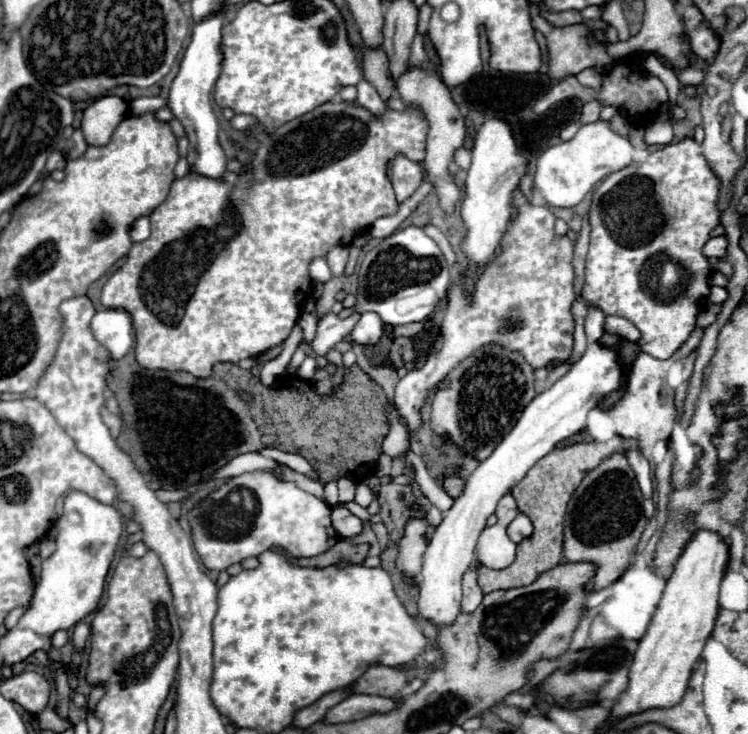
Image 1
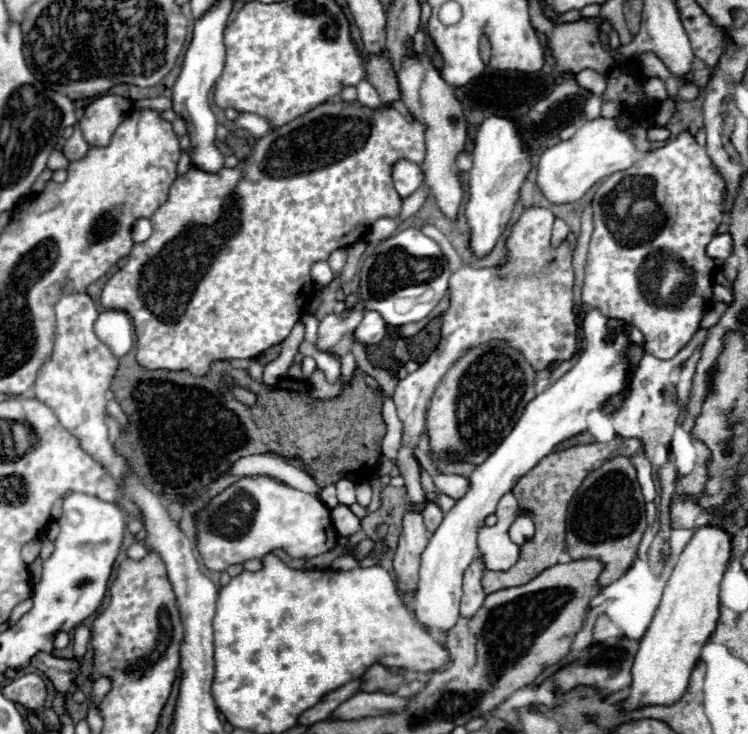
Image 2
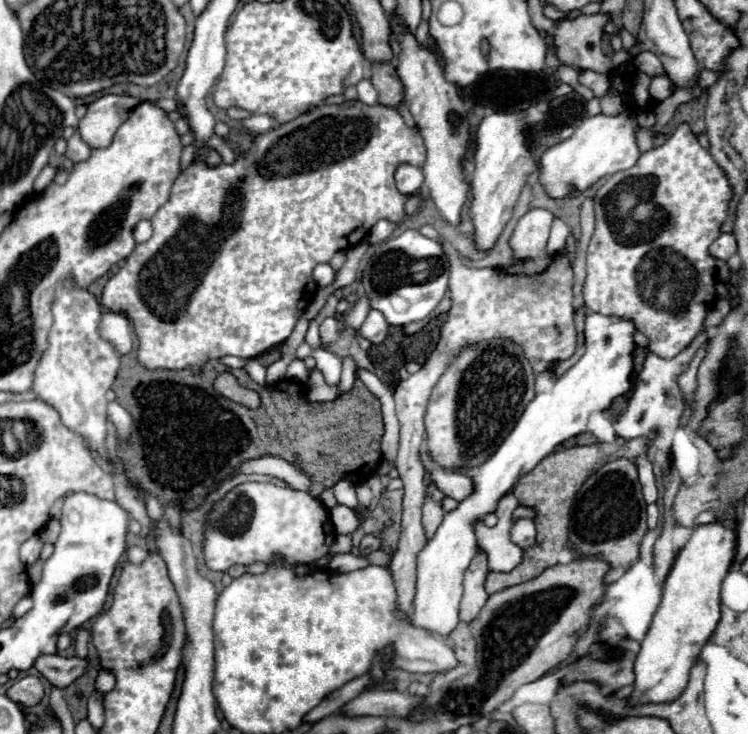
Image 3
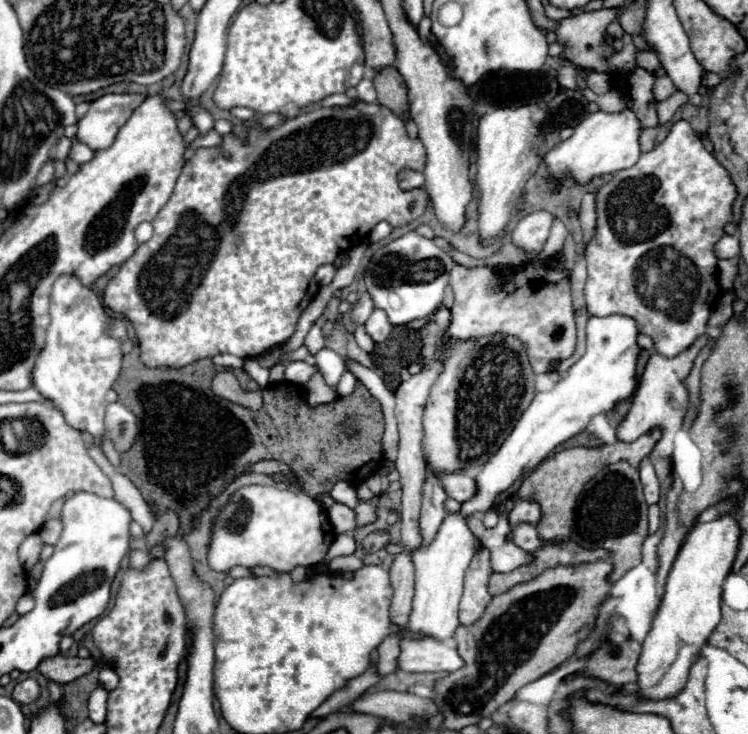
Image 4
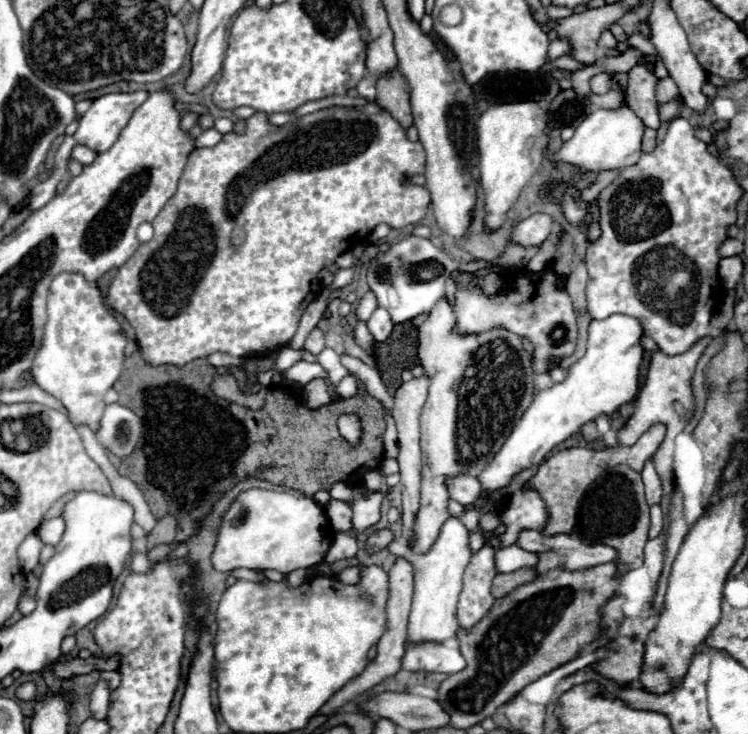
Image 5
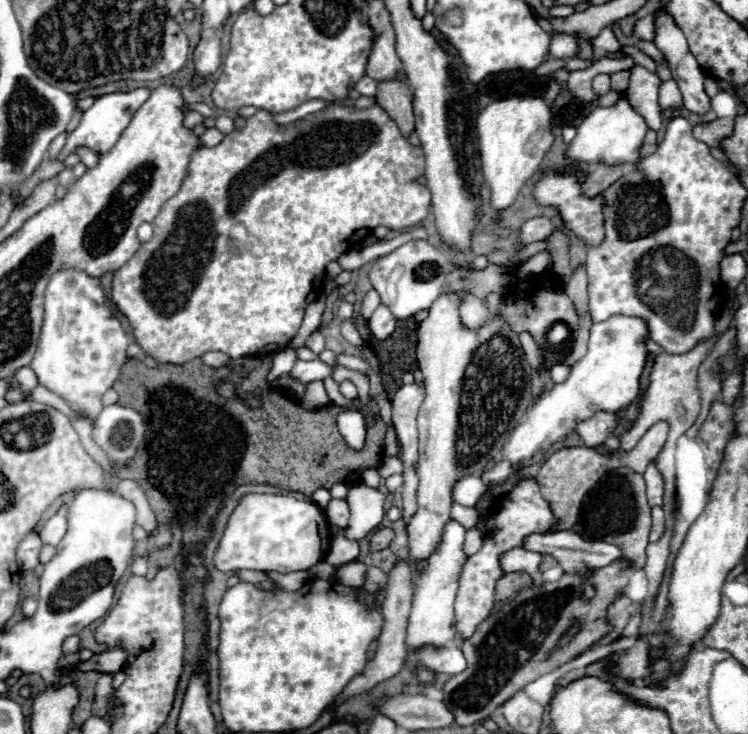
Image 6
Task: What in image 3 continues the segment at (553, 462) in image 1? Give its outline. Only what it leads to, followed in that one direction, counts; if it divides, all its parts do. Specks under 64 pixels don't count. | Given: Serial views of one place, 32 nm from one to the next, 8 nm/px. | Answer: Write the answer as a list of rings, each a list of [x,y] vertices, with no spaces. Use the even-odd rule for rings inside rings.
[[[616,438],[612,444],[592,444],[592,446],[574,446],[568,450],[560,450],[554,452],[550,456],[546,456],[532,472],[528,472],[526,476],[520,478],[520,482],[514,488],[514,496],[518,498],[520,504],[528,504],[534,506],[538,510],[538,518],[534,520],[536,524],[536,540],[540,540],[540,544],[536,548],[528,548],[524,550],[524,554],[528,556],[528,560],[524,560],[524,564],[520,564],[520,568],[514,568],[508,574],[498,574],[498,572],[490,572],[488,574],[488,592],[496,594],[502,592],[504,588],[528,582],[532,578],[536,578],[538,574],[542,574],[546,568],[556,566],[558,564],[558,552],[568,544],[568,524],[570,524],[570,508],[574,504],[574,498],[578,494],[578,490],[582,488],[582,484],[594,474],[598,472],[606,462],[614,462],[618,458],[626,458],[630,462],[636,462],[638,456],[648,452],[650,442],[646,438],[636,438],[636,440],[620,440]]]

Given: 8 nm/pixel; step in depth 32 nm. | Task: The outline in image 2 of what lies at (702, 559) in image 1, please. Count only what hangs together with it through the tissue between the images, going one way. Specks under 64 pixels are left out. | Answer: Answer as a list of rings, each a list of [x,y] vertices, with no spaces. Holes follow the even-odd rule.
[[[702,526],[694,530],[694,536],[690,538],[682,554],[678,556],[674,570],[670,572],[660,606],[648,626],[648,632],[640,640],[640,650],[632,666],[632,690],[630,690],[630,696],[622,702],[624,710],[634,710],[634,708],[648,706],[648,704],[674,704],[684,694],[690,672],[700,658],[700,650],[708,642],[720,618],[718,594],[720,594],[720,582],[730,564],[730,558],[732,558],[732,534],[728,530],[720,526]]]

